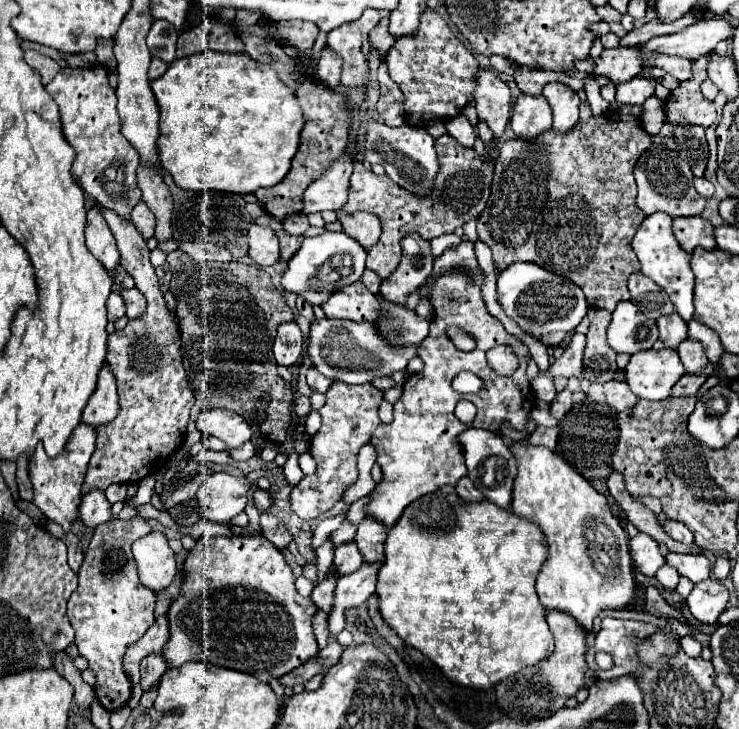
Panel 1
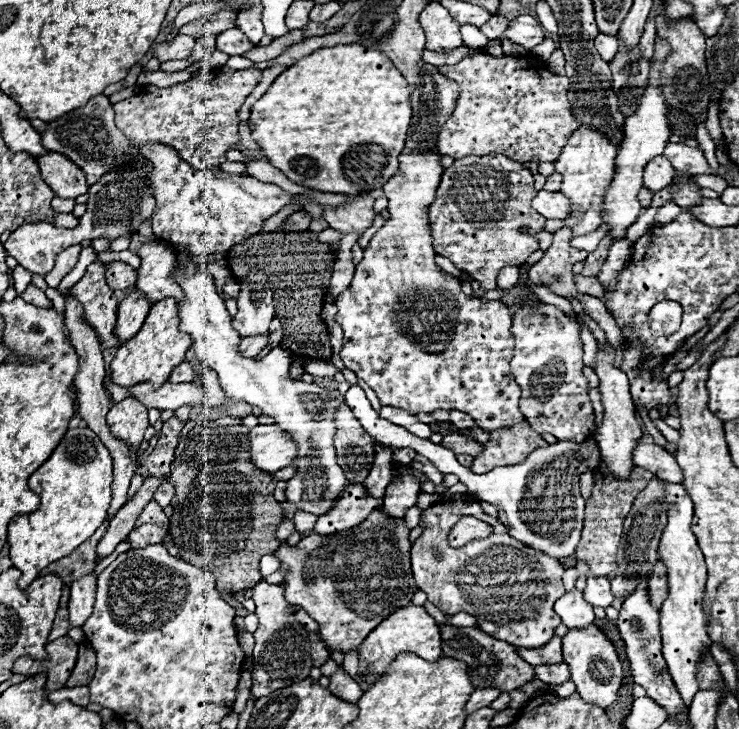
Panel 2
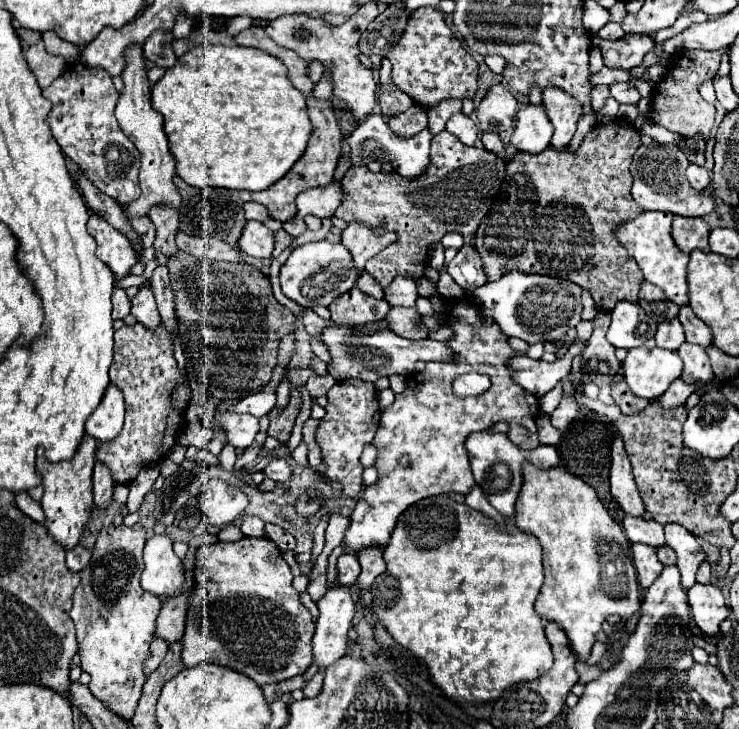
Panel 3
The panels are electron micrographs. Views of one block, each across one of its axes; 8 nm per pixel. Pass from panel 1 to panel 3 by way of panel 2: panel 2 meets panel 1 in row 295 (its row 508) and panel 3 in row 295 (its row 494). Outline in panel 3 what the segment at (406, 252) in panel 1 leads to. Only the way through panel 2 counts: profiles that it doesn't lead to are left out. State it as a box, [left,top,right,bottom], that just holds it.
[384,276,416,306]

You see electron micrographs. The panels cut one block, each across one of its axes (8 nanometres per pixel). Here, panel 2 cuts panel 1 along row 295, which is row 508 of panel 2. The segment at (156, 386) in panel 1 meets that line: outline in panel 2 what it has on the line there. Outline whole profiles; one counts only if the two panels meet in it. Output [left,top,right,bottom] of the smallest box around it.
[128,500,168,548]

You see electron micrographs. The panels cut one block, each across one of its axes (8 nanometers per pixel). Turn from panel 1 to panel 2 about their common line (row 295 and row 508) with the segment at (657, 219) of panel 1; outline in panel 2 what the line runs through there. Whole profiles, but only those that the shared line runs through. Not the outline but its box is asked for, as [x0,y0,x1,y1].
[658,482,712,704]

